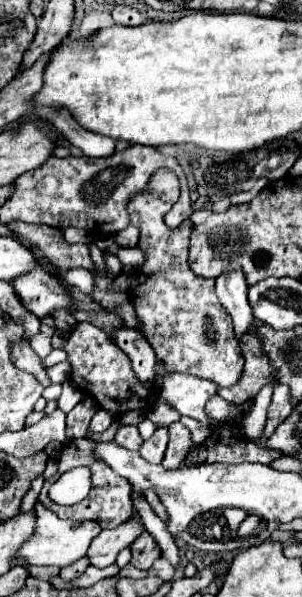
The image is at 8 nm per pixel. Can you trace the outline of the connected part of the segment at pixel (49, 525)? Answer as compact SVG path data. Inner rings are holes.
M39 501L36 502L34 509L37 512L37 522L32 536L28 542L22 544L18 558L22 560L22 564L30 566L30 564L42 564L42 566L68 566L72 562L76 562L78 558L86 556L90 542L100 534L100 526L96 522L72 522L72 520L60 520L52 510L44 508Z

